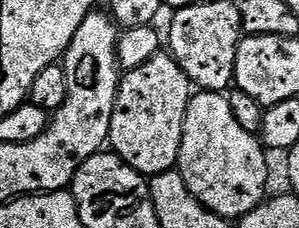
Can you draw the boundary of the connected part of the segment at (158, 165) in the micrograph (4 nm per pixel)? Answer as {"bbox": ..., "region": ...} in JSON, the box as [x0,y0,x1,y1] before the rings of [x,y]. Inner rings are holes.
{"bbox":[108,51,193,179],"region":[[[168,51],[155,53],[146,63],[127,70],[121,76],[120,89],[116,92],[114,103],[114,115],[110,119],[108,141],[111,152],[118,154],[127,165],[134,167],[134,171],[144,174],[149,179],[157,177],[159,173],[176,169],[186,123],[186,107],[190,103],[193,92],[191,79]]]}

